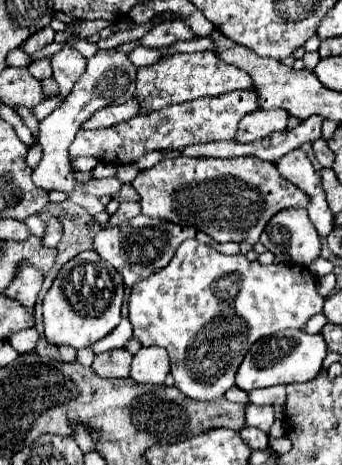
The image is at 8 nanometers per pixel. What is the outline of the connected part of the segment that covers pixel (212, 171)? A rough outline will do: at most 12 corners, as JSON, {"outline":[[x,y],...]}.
{"outline":[[257,157],[141,171],[141,213],[255,245],[309,197]]}

